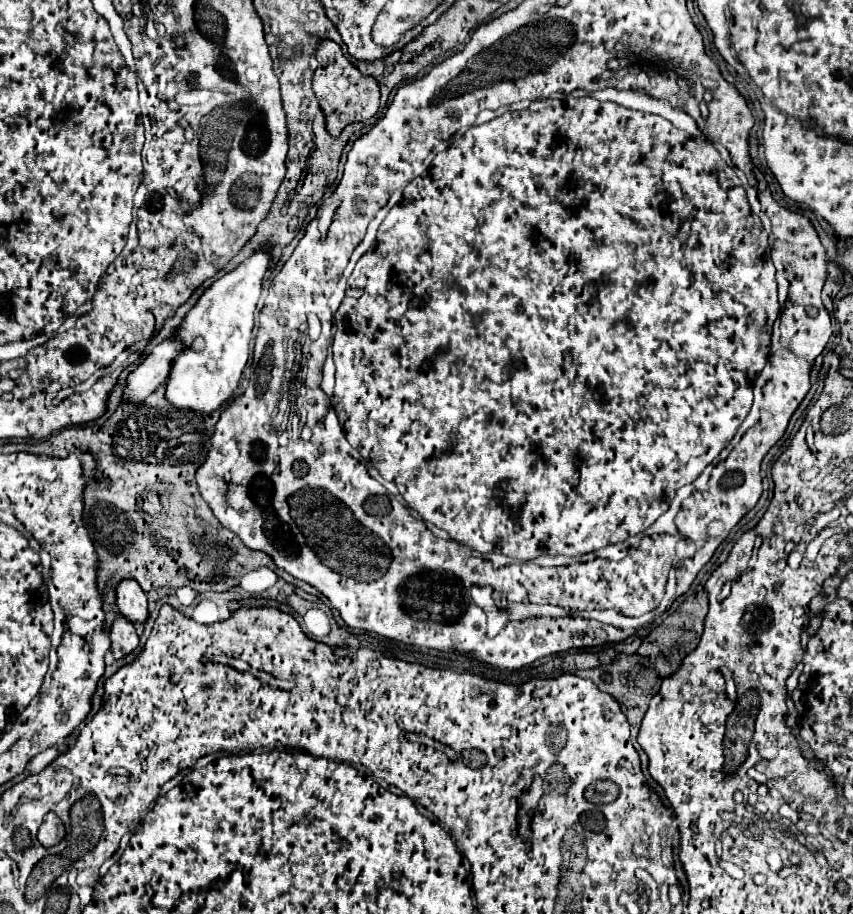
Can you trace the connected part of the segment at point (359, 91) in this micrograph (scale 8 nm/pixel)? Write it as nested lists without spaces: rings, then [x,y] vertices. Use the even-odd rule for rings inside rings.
[[[319,40],[315,50],[317,68],[313,72],[313,92],[325,114],[327,132],[337,138],[341,130],[351,122],[361,122],[377,112],[379,102],[379,82],[373,76],[361,76],[359,68],[353,66],[341,52],[341,46],[333,40]]]

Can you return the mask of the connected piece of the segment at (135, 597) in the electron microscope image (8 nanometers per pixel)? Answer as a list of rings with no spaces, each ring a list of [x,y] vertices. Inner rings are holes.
[[[123,578],[117,588],[117,606],[123,616],[127,616],[131,622],[145,622],[147,618],[147,596],[141,590],[139,582],[133,578]]]

